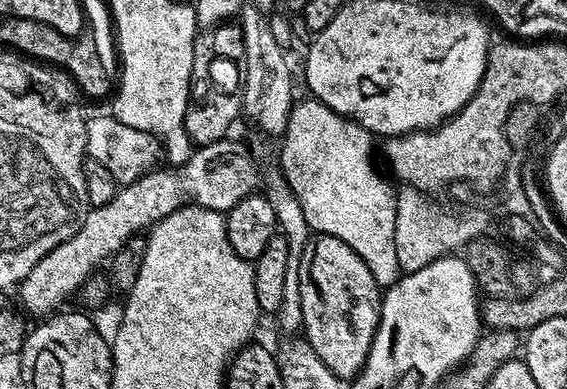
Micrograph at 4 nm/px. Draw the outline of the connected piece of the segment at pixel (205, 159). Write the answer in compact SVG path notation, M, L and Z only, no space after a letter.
M223 139L212 142L211 145L195 148L183 165L165 167L166 169L155 168L140 179L136 179L136 183L121 186L118 193L108 203L93 206L87 213L80 231L76 231L76 235L72 235L72 239L60 243L60 247L48 251L48 255L44 255L44 259L40 259L40 263L36 263L36 267L32 267L32 271L28 271L28 275L17 286L16 292L18 292L18 297L22 300L23 305L21 308L31 318L33 318L32 316L38 317L37 319L49 318L55 311L61 310L58 308L73 293L75 296L85 285L87 279L95 276L101 270L98 268L102 264L105 266L114 253L120 251L133 236L157 225L163 217L167 217L172 211L182 209L183 206L191 204L191 202L202 205L205 209L228 211L232 207L236 207L236 203L240 203L240 199L244 199L250 193L257 192L262 183L262 171L259 164L256 165L250 157L249 151L240 142L230 140Z

